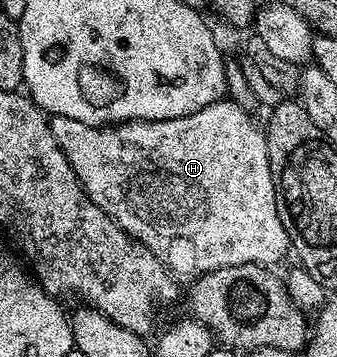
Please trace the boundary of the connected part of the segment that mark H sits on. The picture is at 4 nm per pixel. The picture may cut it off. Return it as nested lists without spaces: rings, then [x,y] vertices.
[[[227,98],[214,102],[194,114],[186,114],[182,118],[169,120],[130,120],[111,126],[97,126],[86,122],[74,122],[74,118],[52,116],[50,123],[54,138],[59,142],[62,154],[66,154],[66,162],[74,170],[80,180],[84,192],[104,211],[126,235],[147,246],[164,265],[169,273],[177,277],[195,278],[207,272],[218,270],[222,266],[238,266],[239,264],[271,265],[271,260],[280,260],[284,251],[289,251],[288,235],[282,226],[282,218],[278,218],[276,205],[276,187],[272,181],[270,158],[268,157],[268,138],[263,127],[256,125],[257,117],[251,112],[242,110],[242,106]]]

